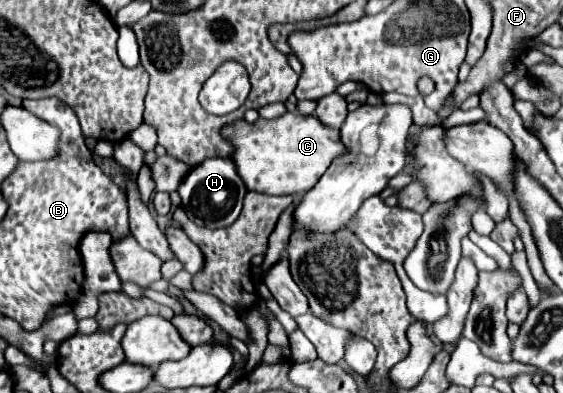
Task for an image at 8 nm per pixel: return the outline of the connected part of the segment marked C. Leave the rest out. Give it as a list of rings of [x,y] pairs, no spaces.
[[[285,113],[277,119],[263,119],[259,117],[255,123],[247,123],[245,119],[239,119],[235,123],[229,123],[221,129],[221,135],[231,143],[233,153],[229,155],[239,171],[239,177],[245,181],[249,191],[259,191],[267,195],[301,195],[315,187],[319,177],[327,171],[335,155],[343,153],[343,145],[339,141],[339,131],[329,131],[329,127],[323,127],[319,119],[311,115],[299,115],[299,113]]]

